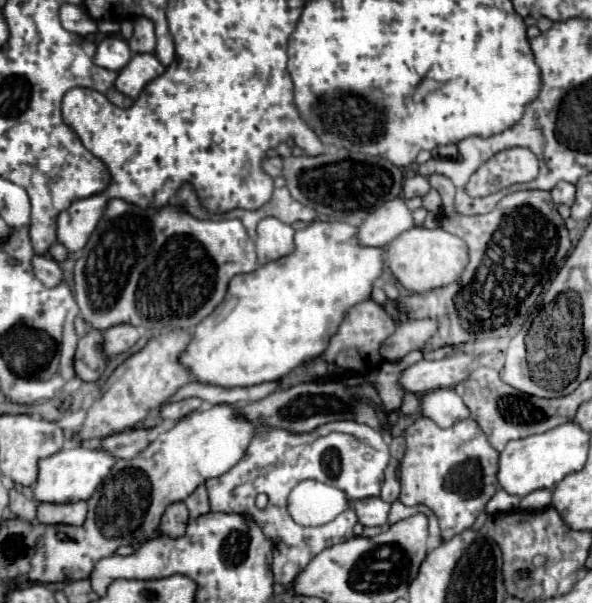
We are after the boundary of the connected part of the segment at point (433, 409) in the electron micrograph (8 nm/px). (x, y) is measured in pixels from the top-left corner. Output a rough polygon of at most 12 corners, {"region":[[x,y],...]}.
{"region":[[453,389],[421,395],[423,415],[439,427],[469,417],[469,409]]}

